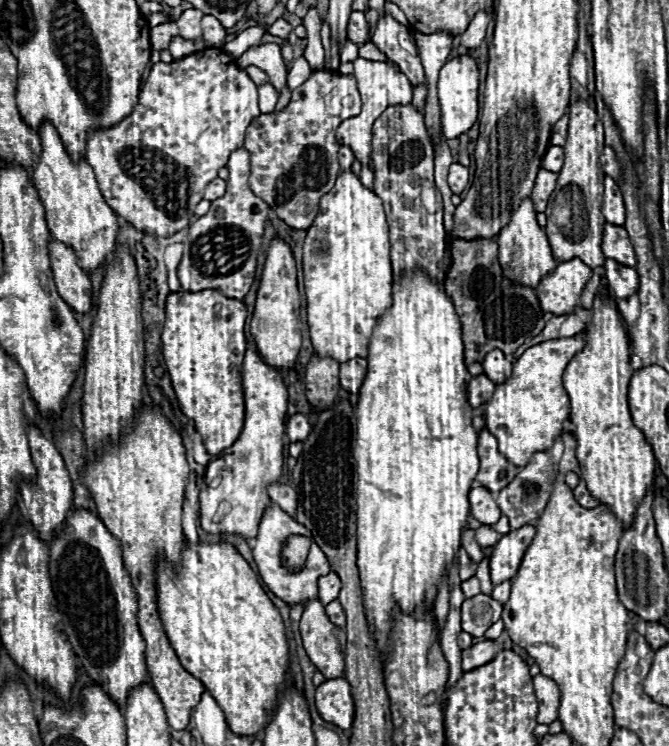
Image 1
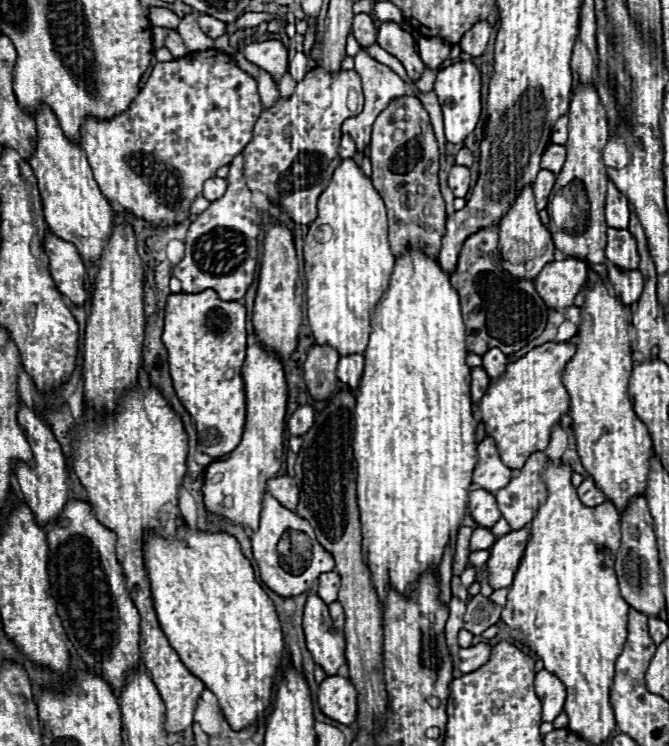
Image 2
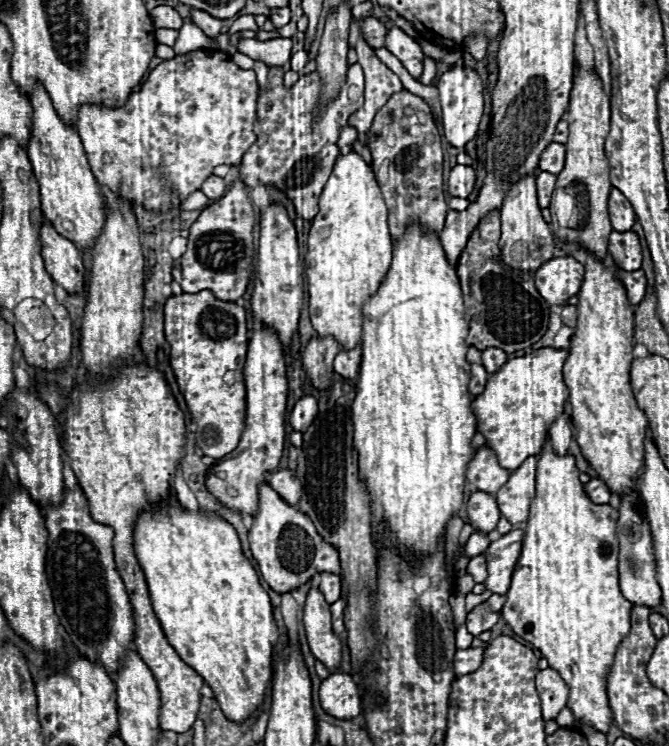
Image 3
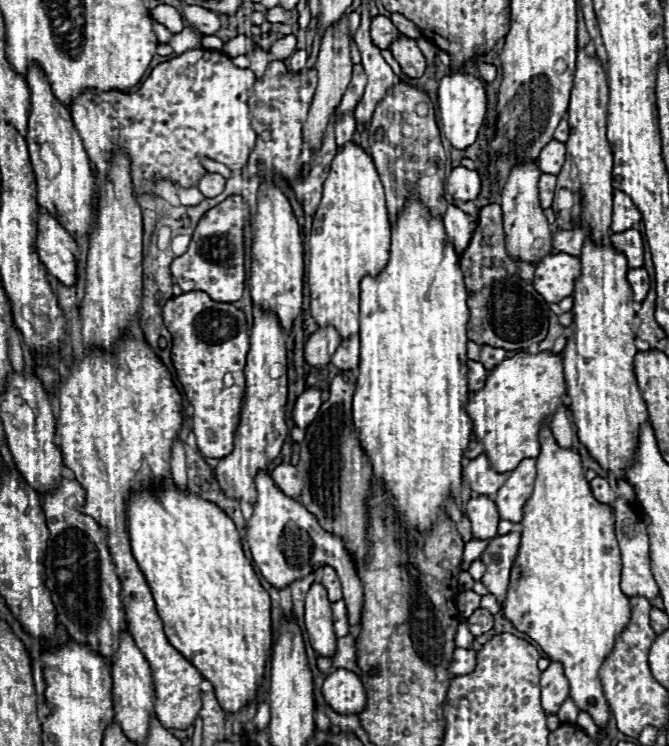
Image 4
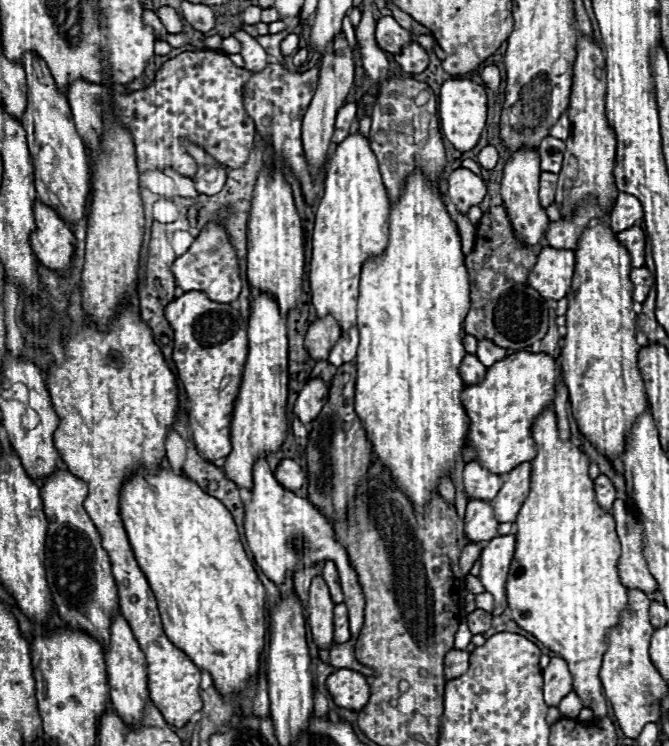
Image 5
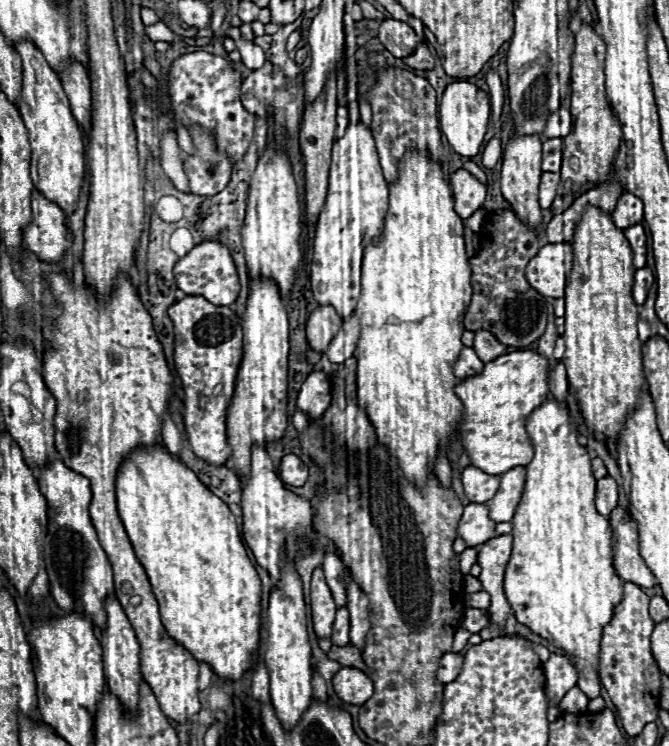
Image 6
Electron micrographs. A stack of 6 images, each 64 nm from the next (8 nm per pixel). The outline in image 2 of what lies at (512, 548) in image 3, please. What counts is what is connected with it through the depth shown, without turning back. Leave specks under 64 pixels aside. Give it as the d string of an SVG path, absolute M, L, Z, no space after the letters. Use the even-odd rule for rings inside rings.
M528 528L512 530L492 544L488 558L488 582L494 590L508 588L512 584L514 572L528 542L528 534Z

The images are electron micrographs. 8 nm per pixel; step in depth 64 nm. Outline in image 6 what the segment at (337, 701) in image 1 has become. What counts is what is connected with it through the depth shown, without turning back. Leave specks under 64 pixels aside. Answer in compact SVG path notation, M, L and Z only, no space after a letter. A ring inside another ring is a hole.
M342 668L334 676L336 694L350 704L364 704L374 694L372 680L358 668Z

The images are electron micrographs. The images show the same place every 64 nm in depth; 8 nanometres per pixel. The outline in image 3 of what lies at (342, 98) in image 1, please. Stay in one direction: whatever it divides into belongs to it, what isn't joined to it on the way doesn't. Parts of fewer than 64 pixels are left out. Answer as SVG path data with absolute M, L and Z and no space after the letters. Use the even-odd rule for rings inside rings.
M358 64L350 66L346 84L338 98L334 98L322 114L318 112L318 94L320 94L320 76L318 72L310 72L300 76L300 80L284 88L284 72L278 66L268 70L268 90L258 92L256 104L256 124L254 132L258 140L250 146L250 150L242 158L240 178L246 186L272 184L286 192L286 196L294 202L296 214L304 220L312 220L318 214L318 200L324 188L324 182L330 178L332 166L340 154L336 140L340 134L340 126L348 122L348 118L362 106L364 102L364 74Z

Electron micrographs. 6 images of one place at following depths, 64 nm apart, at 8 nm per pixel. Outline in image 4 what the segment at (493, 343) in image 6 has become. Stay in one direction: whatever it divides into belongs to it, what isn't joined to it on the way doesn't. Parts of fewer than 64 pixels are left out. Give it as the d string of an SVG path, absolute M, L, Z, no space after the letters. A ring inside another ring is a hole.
M482 344L482 346L480 346L480 362L482 362L488 370L492 370L492 366L500 364L504 358L506 358L506 350L504 350L504 348L492 348L492 346L488 346L488 344Z

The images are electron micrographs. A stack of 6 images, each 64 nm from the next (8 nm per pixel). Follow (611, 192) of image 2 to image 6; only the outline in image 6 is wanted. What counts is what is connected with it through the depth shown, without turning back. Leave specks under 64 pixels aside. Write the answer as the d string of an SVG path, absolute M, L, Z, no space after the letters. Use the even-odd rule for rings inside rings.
M624 192L620 198L618 198L618 204L612 212L612 220L618 228L628 228L632 224L638 224L642 222L644 218L644 206L642 206L642 200L630 192Z

